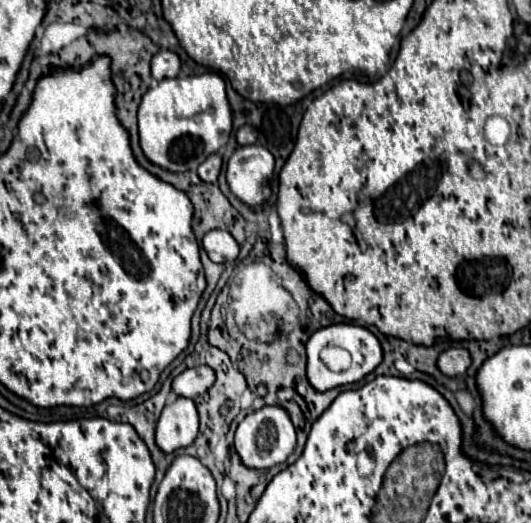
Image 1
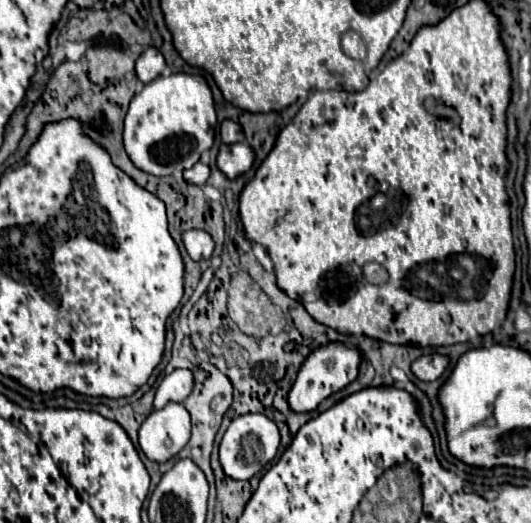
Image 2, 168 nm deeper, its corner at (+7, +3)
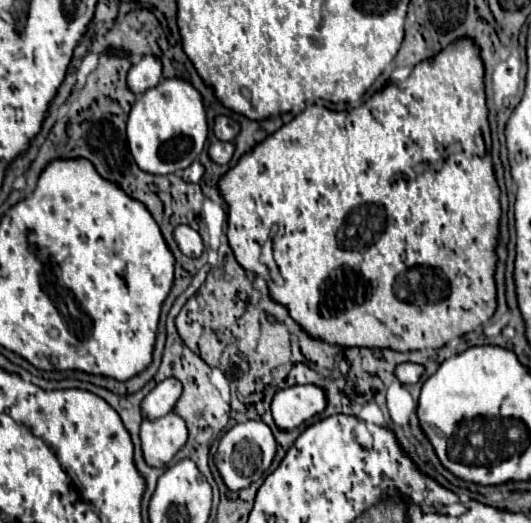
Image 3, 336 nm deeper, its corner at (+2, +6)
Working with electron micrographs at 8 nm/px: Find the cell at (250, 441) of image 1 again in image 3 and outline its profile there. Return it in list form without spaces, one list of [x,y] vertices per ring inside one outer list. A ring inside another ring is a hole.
[[[243,421],[243,423],[237,423],[235,427],[231,427],[221,437],[219,449],[215,453],[215,465],[217,465],[225,485],[231,491],[239,491],[239,489],[249,487],[253,481],[257,481],[267,471],[275,453],[277,453],[277,441],[275,441],[273,431],[269,429],[269,425],[265,425],[261,421]]]

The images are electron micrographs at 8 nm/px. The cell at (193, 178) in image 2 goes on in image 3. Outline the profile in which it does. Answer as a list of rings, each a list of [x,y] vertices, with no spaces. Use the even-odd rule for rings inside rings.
[[[195,161],[195,163],[191,163],[191,165],[183,171],[183,179],[189,181],[189,183],[199,183],[199,179],[203,177],[203,173],[205,173],[205,167],[203,167],[199,161]]]

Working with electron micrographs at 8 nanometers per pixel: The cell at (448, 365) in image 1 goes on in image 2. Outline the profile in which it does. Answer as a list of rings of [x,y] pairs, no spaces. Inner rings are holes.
[[[430,354],[430,356],[420,356],[418,360],[412,362],[412,372],[418,380],[424,380],[424,382],[432,382],[436,380],[438,376],[442,376],[442,372],[446,370],[448,366],[448,358],[446,356],[440,356],[440,354]]]

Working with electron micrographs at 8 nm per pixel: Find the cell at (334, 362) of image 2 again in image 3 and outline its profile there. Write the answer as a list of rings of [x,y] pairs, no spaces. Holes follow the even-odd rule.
[[[293,385],[281,389],[271,403],[271,413],[279,429],[289,431],[299,427],[303,421],[311,419],[317,413],[323,413],[327,407],[327,397],[321,387],[313,385]]]

